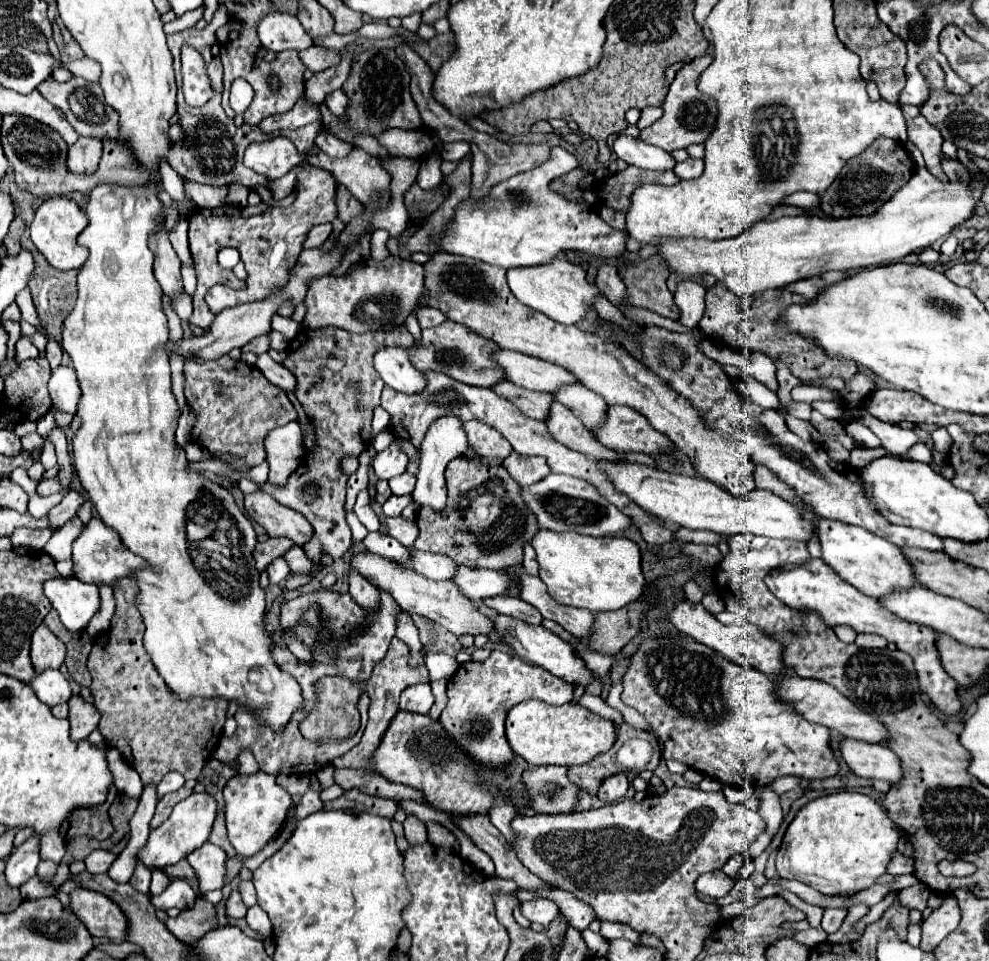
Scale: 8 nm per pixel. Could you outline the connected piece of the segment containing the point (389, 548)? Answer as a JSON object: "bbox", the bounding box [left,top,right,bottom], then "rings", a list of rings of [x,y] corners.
{"bbox":[365,531,407,563],"rings":[[[373,531],[373,533],[367,533],[365,537],[365,547],[367,551],[373,551],[373,553],[379,553],[381,557],[387,557],[387,559],[395,559],[399,563],[407,561],[407,547],[403,547],[399,541],[395,541],[393,537],[389,535],[383,535],[379,531]]]}

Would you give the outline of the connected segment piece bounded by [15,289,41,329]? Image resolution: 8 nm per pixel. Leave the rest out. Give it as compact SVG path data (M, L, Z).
M25 289L25 291L15 299L15 303L19 305L21 317L23 317L27 323L31 323L31 325L35 325L35 327L41 329L39 319L37 319L37 313L35 313L35 307L33 307L33 301L31 301L31 293L29 293L29 289Z

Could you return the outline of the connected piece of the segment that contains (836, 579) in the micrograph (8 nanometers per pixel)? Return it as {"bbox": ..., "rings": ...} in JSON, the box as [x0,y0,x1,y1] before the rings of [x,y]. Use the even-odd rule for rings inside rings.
{"bbox":[765,559,961,717],"rings":[[[809,559],[801,563],[801,567],[787,563],[785,567],[771,569],[771,573],[765,577],[765,585],[787,607],[795,611],[803,611],[803,613],[817,613],[825,621],[827,627],[849,625],[857,633],[877,633],[877,635],[883,635],[887,641],[897,643],[901,651],[913,657],[921,691],[929,695],[933,705],[945,717],[955,717],[959,713],[961,703],[957,699],[957,683],[939,665],[939,657],[935,653],[935,631],[923,625],[899,619],[891,613],[885,613],[883,607],[875,599],[859,593],[853,585],[843,583],[843,579],[837,573],[833,573],[833,569],[829,569],[821,559]]]}

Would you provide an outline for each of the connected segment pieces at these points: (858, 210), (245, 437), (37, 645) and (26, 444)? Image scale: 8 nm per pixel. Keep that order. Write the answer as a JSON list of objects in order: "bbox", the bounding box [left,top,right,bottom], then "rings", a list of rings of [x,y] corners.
[{"bbox":[821,137,915,217],"rings":[[[879,137],[861,155],[847,161],[831,189],[821,195],[821,209],[831,217],[867,217],[879,211],[879,207],[889,201],[913,175],[915,163],[905,147],[895,139]]]},{"bbox":[183,355,297,465],"rings":[[[223,355],[215,361],[187,359],[183,375],[185,375],[187,403],[197,413],[193,439],[213,453],[235,453],[235,455],[243,457],[249,465],[259,465],[259,461],[265,461],[265,455],[267,455],[265,453],[267,433],[279,425],[285,425],[285,423],[297,419],[297,411],[295,411],[293,403],[289,401],[289,397],[285,395],[285,391],[271,385],[257,367],[245,365],[243,361],[233,361],[229,355]]]},{"bbox":[31,623,65,671],"rings":[[[41,623],[31,639],[31,663],[35,671],[43,671],[47,667],[59,669],[65,659],[65,643],[55,637],[45,623]]]},{"bbox":[21,433,43,451],"rings":[[[39,433],[25,435],[25,437],[21,439],[21,443],[23,443],[23,449],[27,449],[27,451],[33,451],[33,449],[43,451],[43,437],[41,437]]]}]

